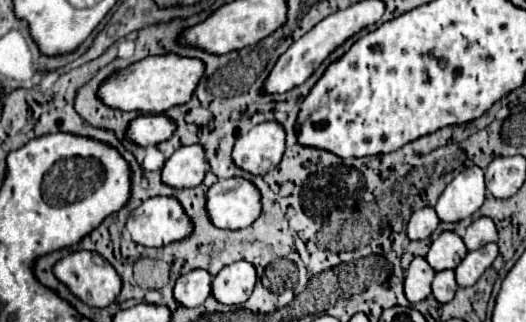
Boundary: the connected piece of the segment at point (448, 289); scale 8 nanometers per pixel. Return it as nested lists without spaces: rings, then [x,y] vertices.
[[[443,270],[443,272],[437,272],[435,274],[435,280],[433,280],[433,296],[437,302],[441,304],[447,304],[453,300],[455,292],[457,292],[457,282],[455,282],[455,272],[453,270]]]

